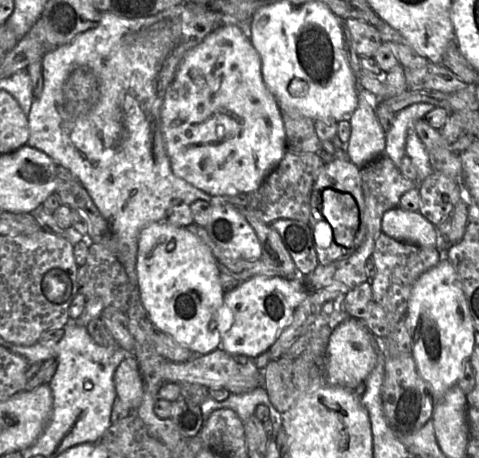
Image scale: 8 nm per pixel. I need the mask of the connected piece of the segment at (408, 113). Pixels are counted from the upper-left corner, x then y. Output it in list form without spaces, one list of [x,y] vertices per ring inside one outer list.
[[[418,102],[411,104],[396,113],[396,116],[385,133],[385,155],[399,168],[405,155],[405,141],[414,123],[435,108],[433,104]]]

